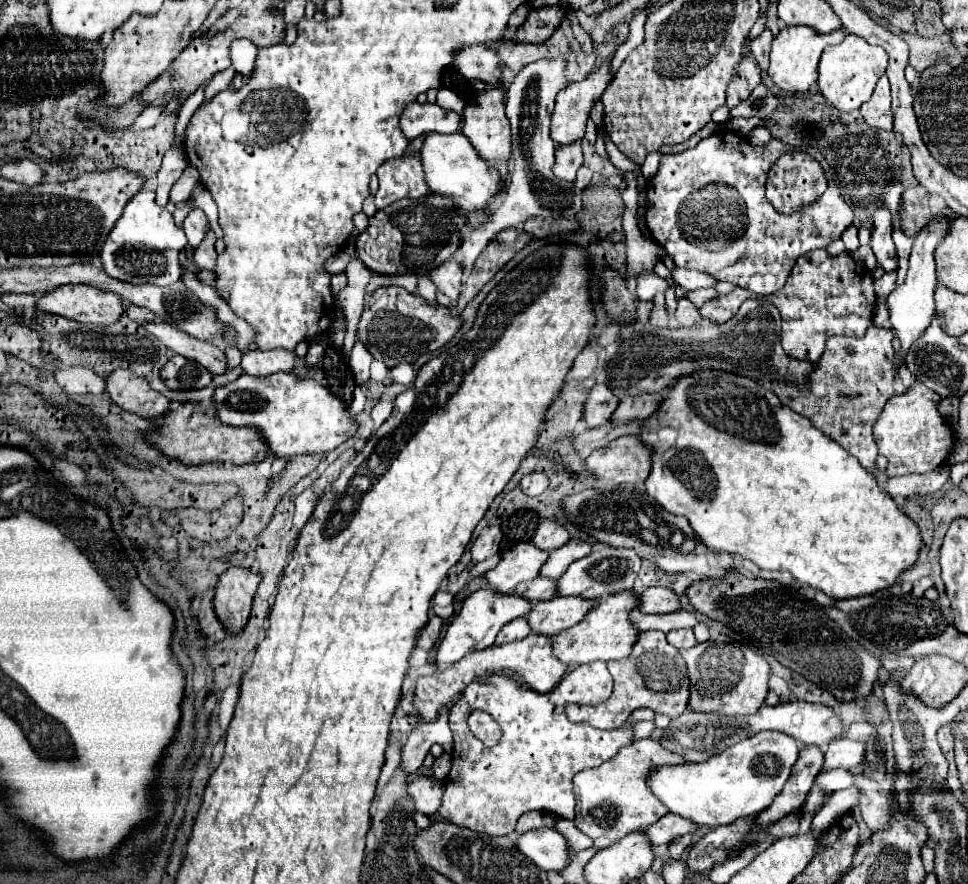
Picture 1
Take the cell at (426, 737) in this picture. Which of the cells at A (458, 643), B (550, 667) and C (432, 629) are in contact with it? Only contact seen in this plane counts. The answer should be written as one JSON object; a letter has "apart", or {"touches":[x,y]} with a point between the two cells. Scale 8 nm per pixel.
{"A":"apart","B":{"touches":[437,713]},"C":"apart"}

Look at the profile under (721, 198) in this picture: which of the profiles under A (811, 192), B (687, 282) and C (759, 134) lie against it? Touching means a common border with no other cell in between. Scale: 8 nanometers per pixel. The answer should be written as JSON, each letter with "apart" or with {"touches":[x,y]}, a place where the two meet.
{"A":{"touches":[805,204]},"B":{"touches":[697,270]},"C":{"touches":[757,144]}}

